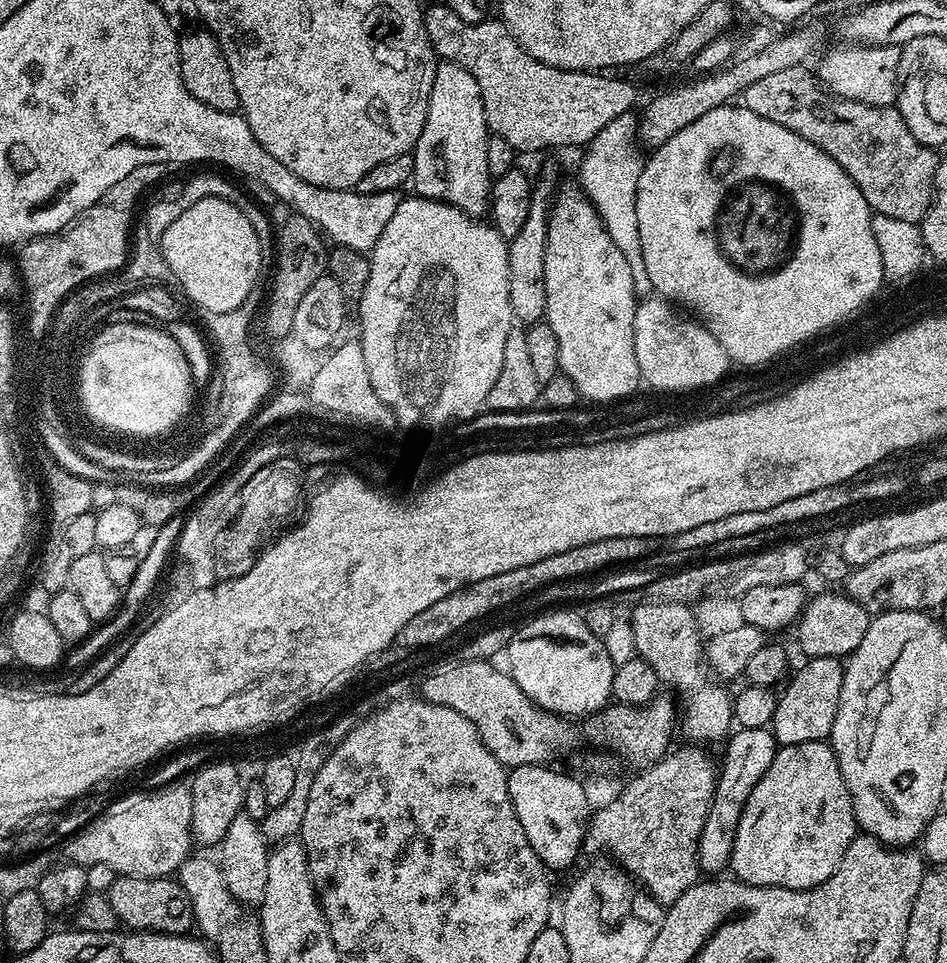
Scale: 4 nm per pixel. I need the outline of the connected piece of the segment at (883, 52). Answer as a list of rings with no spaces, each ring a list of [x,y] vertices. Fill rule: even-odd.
[[[848,42],[840,47],[844,48],[832,48],[819,57],[821,60],[818,79],[825,89],[833,96],[841,96],[870,106],[886,108],[895,105],[900,48],[894,44],[857,44],[855,42]]]

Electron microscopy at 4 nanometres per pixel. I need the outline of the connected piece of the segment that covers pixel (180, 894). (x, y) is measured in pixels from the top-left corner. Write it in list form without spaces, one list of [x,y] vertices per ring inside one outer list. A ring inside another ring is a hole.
[[[117,876],[106,895],[110,906],[114,906],[114,914],[117,915],[119,923],[125,929],[134,932],[161,932],[175,936],[193,931],[192,899],[181,888],[179,879],[166,876]]]

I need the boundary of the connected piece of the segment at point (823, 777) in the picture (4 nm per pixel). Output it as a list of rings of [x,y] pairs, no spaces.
[[[823,740],[786,744],[777,751],[766,774],[754,786],[738,830],[734,834],[734,850],[730,872],[735,879],[754,887],[786,887],[790,890],[806,890],[826,882],[842,862],[850,842],[858,835],[856,815],[852,799],[846,790],[838,758],[831,743]]]

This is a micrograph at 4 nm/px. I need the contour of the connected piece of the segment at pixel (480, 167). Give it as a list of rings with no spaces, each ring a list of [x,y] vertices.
[[[437,63],[426,126],[422,126],[422,134],[410,153],[414,158],[410,184],[416,187],[413,188],[415,195],[440,200],[462,210],[467,216],[483,217],[490,208],[494,179],[486,166],[489,135],[482,90],[478,90],[474,74],[457,64]]]

